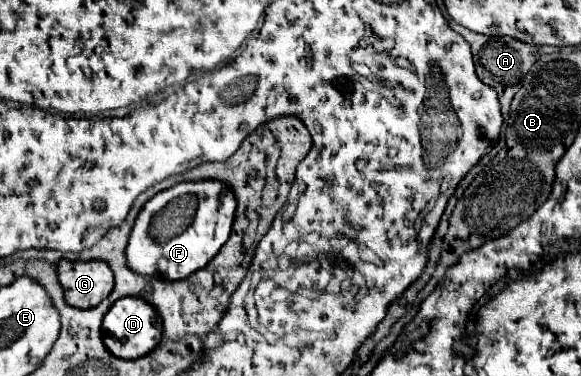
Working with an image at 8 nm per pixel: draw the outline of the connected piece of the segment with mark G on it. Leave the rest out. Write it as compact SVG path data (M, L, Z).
M66 261L56 267L64 299L70 307L90 309L106 299L114 289L114 275L102 261Z

